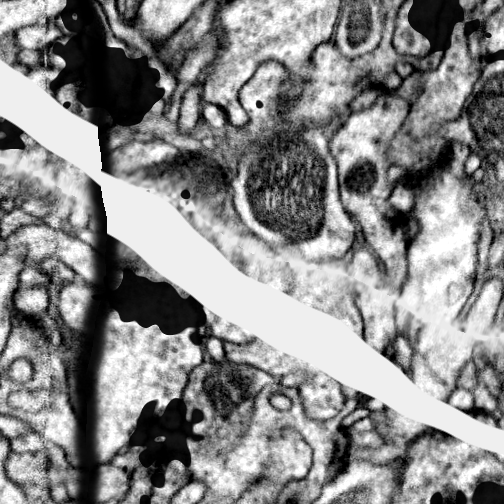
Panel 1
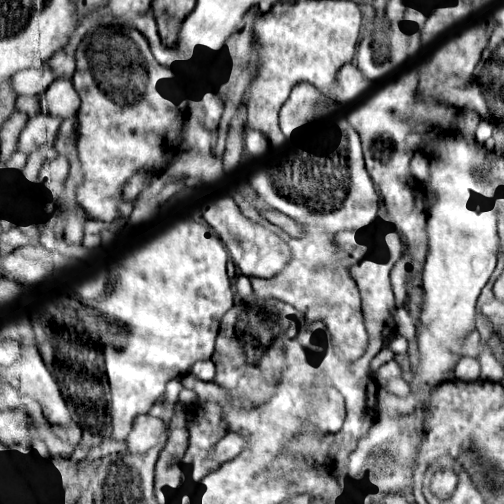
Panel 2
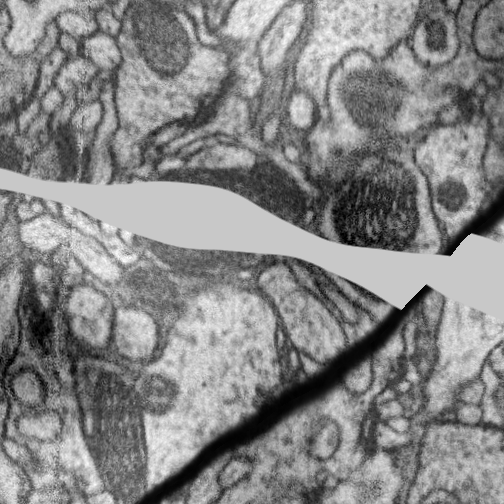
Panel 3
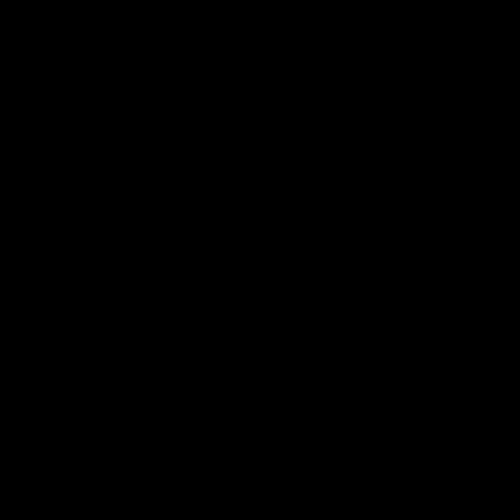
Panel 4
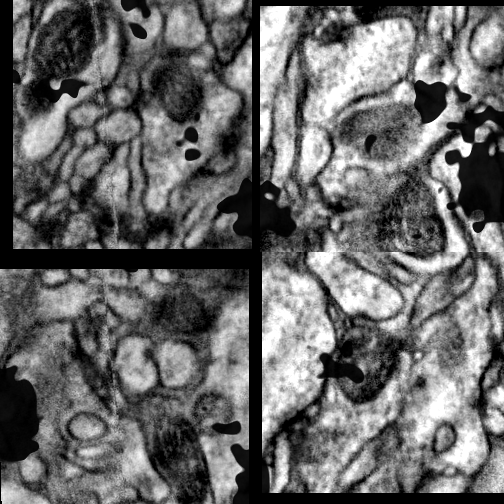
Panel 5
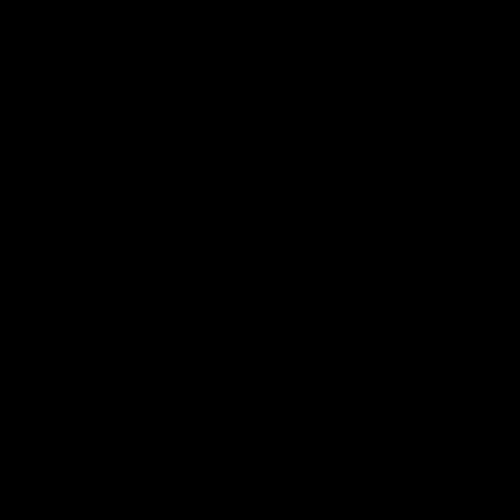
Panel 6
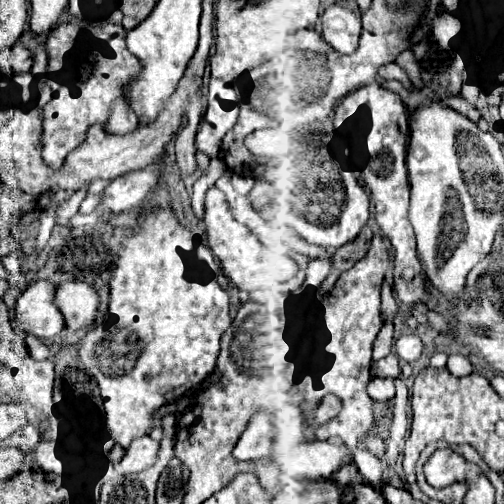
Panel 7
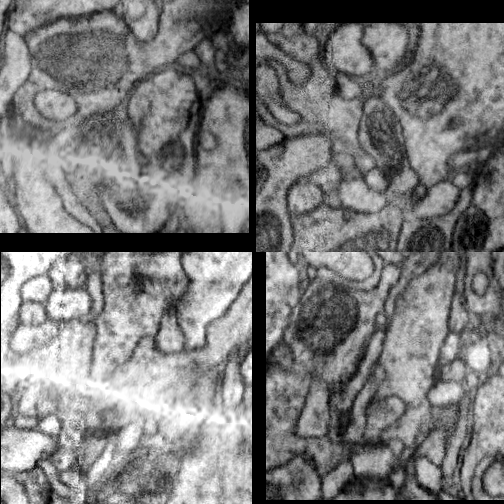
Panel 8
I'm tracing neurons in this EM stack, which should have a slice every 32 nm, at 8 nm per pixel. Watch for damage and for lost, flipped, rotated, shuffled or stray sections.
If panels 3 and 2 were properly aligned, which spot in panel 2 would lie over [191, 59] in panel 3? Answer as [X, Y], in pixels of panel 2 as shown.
[149, 82]

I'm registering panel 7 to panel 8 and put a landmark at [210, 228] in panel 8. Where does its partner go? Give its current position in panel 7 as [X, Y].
[403, 237]

